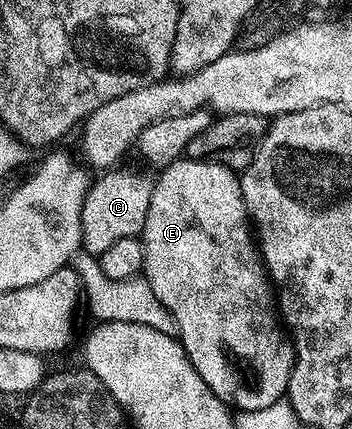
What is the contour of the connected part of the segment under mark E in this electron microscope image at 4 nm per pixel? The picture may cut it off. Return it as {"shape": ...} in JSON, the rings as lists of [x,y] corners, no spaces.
{"shape":[[[178,159],[172,161],[171,164],[164,164],[161,171],[163,174],[156,181],[154,179],[151,185],[148,214],[145,216],[141,234],[143,242],[142,276],[147,278],[149,287],[153,287],[153,295],[157,295],[157,299],[161,303],[165,303],[165,307],[173,315],[177,340],[183,350],[187,352],[189,363],[193,363],[197,375],[201,375],[201,379],[205,379],[209,391],[213,391],[213,395],[220,397],[224,405],[248,413],[284,400],[287,384],[291,378],[291,369],[295,366],[295,347],[292,338],[288,336],[281,324],[281,318],[277,312],[277,297],[273,292],[273,282],[266,265],[263,264],[262,252],[253,236],[253,225],[247,216],[247,204],[243,201],[243,192],[239,186],[236,170],[229,169],[225,165],[220,165],[218,161],[210,159],[202,161]]]}

